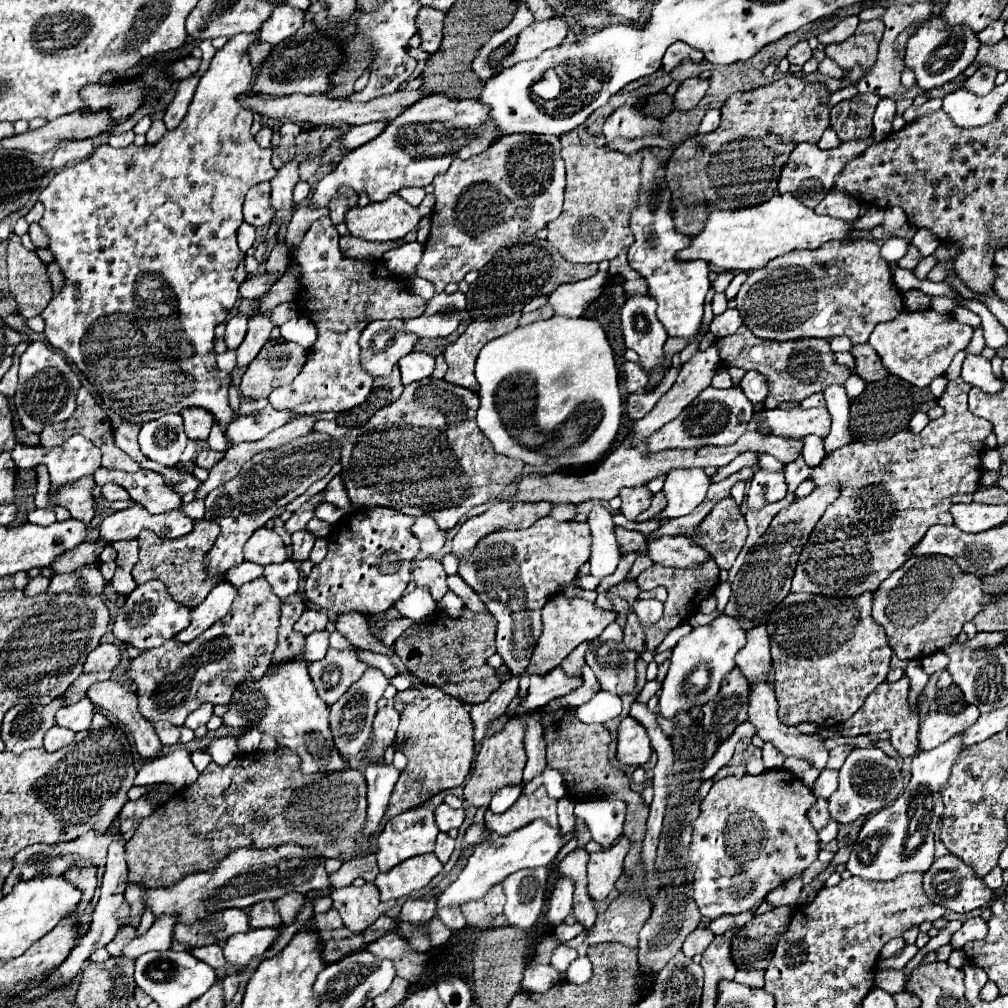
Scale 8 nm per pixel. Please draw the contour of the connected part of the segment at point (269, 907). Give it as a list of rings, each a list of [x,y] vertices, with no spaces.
[[[274,900],[256,902],[256,904],[252,906],[250,918],[252,918],[252,922],[250,922],[252,928],[266,928],[266,926],[268,926],[268,928],[278,928],[278,926],[282,924]]]

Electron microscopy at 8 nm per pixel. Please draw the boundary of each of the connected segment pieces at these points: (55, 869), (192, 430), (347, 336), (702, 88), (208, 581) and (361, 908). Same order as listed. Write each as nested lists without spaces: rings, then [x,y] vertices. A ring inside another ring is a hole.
[[[110,826],[106,832],[94,832],[90,830],[86,836],[80,836],[76,840],[70,842],[60,842],[60,844],[32,844],[24,850],[20,850],[12,862],[14,868],[10,870],[6,882],[4,882],[4,894],[8,894],[12,890],[12,886],[16,882],[24,882],[24,880],[32,880],[32,878],[48,878],[48,876],[64,876],[70,866],[104,866],[106,864],[106,850],[110,846],[110,842],[120,834],[118,828]]]
[[[190,406],[190,408],[180,410],[180,416],[184,418],[184,430],[186,430],[188,438],[192,438],[192,440],[206,440],[208,438],[210,426],[214,422],[214,416],[208,410]]]
[[[328,216],[318,218],[310,226],[310,230],[306,232],[300,246],[292,252],[292,262],[296,262],[302,268],[302,272],[300,272],[302,288],[310,296],[316,298],[302,312],[316,324],[318,340],[308,350],[308,360],[306,360],[302,372],[298,374],[298,378],[294,382],[290,382],[288,386],[272,390],[268,400],[276,410],[288,410],[292,414],[302,414],[302,410],[350,410],[366,400],[366,396],[372,390],[372,380],[374,380],[360,366],[360,358],[358,358],[360,330],[364,330],[364,326],[368,326],[368,322],[374,322],[374,320],[392,320],[392,318],[406,320],[412,316],[420,316],[424,312],[424,300],[406,292],[404,286],[400,284],[400,280],[388,272],[388,268],[384,266],[382,260],[344,258],[338,248],[338,232],[332,226]]]
[[[702,78],[684,80],[674,94],[674,108],[680,112],[692,110],[702,100],[706,90],[708,90],[708,80],[702,80]]]
[[[194,520],[192,532],[188,532],[176,540],[162,540],[158,536],[154,536],[150,530],[144,530],[138,536],[140,538],[140,560],[132,570],[134,580],[138,584],[144,584],[152,578],[158,578],[166,584],[170,596],[176,602],[180,602],[188,608],[196,608],[208,596],[208,590],[212,588],[212,584],[222,580],[222,578],[204,576],[204,568],[202,568],[202,558],[210,550],[218,532],[220,532],[220,528],[216,528],[216,522],[208,522],[208,520]]]
[[[364,884],[362,888],[346,886],[334,890],[330,896],[334,900],[334,908],[344,920],[344,926],[352,932],[366,930],[380,914],[388,912],[396,904],[396,900],[382,902],[380,890],[374,884]]]

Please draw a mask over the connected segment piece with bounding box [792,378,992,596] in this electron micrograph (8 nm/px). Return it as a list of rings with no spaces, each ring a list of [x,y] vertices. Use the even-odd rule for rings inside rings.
[[[960,378],[960,380],[952,380],[948,382],[944,394],[940,396],[940,404],[944,408],[944,416],[936,418],[936,420],[930,420],[928,426],[914,434],[912,430],[900,430],[896,436],[890,436],[886,440],[880,440],[880,442],[868,442],[868,444],[846,444],[842,448],[838,448],[836,452],[828,454],[820,466],[816,466],[812,470],[812,480],[816,486],[822,486],[822,480],[830,480],[830,482],[838,482],[840,484],[840,496],[836,502],[832,502],[824,516],[816,522],[806,546],[802,548],[802,554],[800,554],[800,560],[798,560],[798,566],[796,566],[796,574],[794,574],[794,580],[792,580],[792,592],[812,592],[812,594],[824,594],[824,596],[856,596],[856,594],[862,594],[862,592],[876,592],[878,586],[882,584],[882,580],[886,580],[902,562],[906,562],[908,558],[908,550],[920,542],[920,538],[924,536],[924,532],[934,526],[934,524],[952,524],[952,516],[950,516],[950,506],[956,504],[956,502],[972,502],[972,496],[974,492],[978,490],[980,486],[980,476],[982,476],[982,452],[984,452],[984,440],[992,434],[992,422],[980,418],[980,416],[974,416],[970,410],[968,410],[968,390],[970,386]]]

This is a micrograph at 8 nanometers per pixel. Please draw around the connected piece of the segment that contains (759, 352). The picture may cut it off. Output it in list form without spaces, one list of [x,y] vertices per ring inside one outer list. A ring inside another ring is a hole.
[[[744,324],[732,334],[716,340],[720,346],[720,360],[724,366],[736,366],[742,370],[756,370],[766,378],[768,396],[764,400],[766,408],[778,408],[782,402],[794,400],[802,402],[810,394],[824,392],[832,384],[844,384],[852,372],[832,360],[832,350],[828,350],[828,340],[820,338],[798,338],[788,342],[762,340],[754,336]]]

